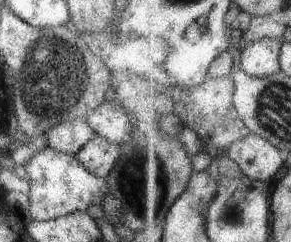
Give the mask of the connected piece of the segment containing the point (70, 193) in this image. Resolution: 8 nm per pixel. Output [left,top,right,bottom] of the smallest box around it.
[23,145,110,220]

